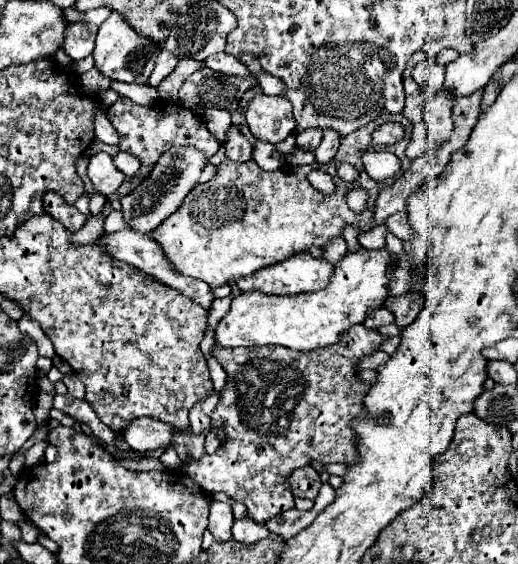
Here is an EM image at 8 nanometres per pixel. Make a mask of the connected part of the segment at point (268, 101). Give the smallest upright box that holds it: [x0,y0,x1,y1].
[245,94,295,144]

